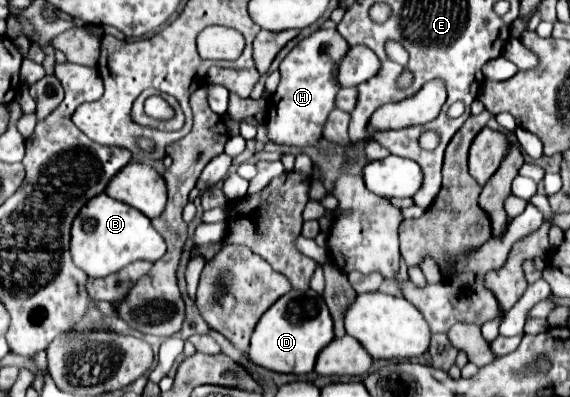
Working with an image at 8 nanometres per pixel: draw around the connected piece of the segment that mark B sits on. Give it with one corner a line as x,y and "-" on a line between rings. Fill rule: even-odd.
98,194
78,212
72,224
70,252
74,264
82,268
90,278
102,278
122,270
136,260
160,260
166,252
166,242
140,210
114,200
108,194

